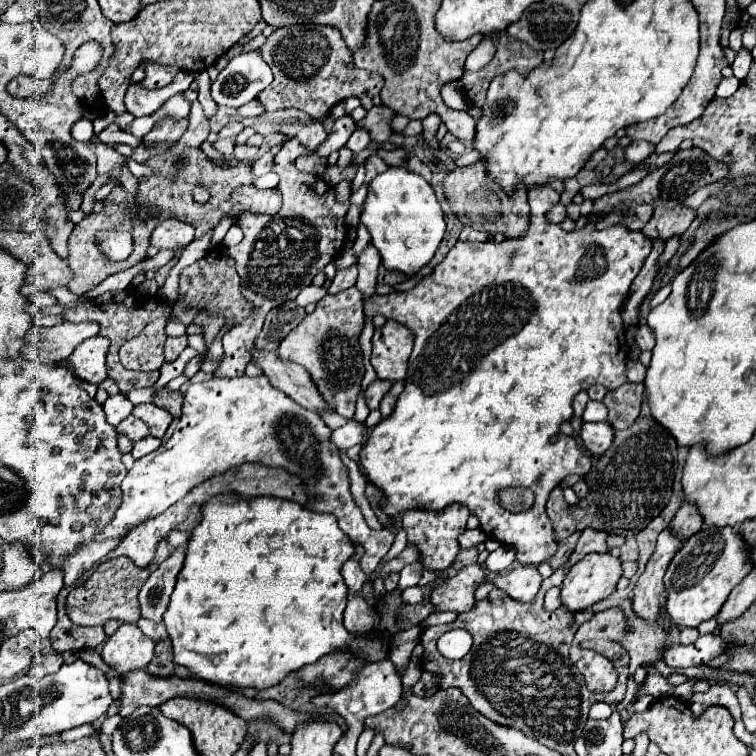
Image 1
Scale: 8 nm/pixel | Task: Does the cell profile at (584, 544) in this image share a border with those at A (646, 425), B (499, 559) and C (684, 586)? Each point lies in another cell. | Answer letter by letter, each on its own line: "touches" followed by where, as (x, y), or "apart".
A: touches (596, 529)
B: apart
C: apart

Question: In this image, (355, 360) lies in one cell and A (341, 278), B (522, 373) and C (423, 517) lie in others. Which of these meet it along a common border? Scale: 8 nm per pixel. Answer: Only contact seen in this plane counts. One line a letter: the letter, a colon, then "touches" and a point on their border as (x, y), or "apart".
A: touches (342, 290)
B: touches (362, 310)
C: apart

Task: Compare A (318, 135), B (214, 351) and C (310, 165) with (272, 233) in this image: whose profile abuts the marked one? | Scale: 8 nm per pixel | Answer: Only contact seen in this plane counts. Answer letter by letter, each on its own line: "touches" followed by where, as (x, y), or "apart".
A: touches (299, 142)
B: touches (222, 343)
C: touches (303, 171)

